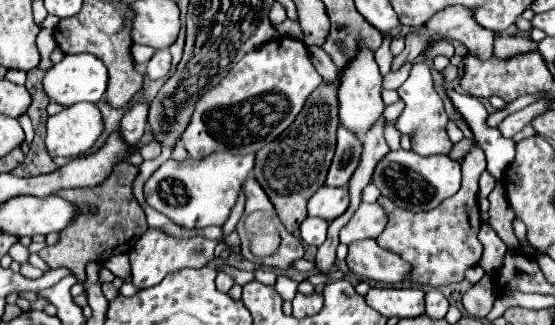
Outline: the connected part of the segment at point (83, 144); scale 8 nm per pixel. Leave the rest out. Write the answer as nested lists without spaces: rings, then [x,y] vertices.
[[[92,103],[64,107],[46,121],[46,149],[50,157],[78,157],[102,133],[102,115]]]

